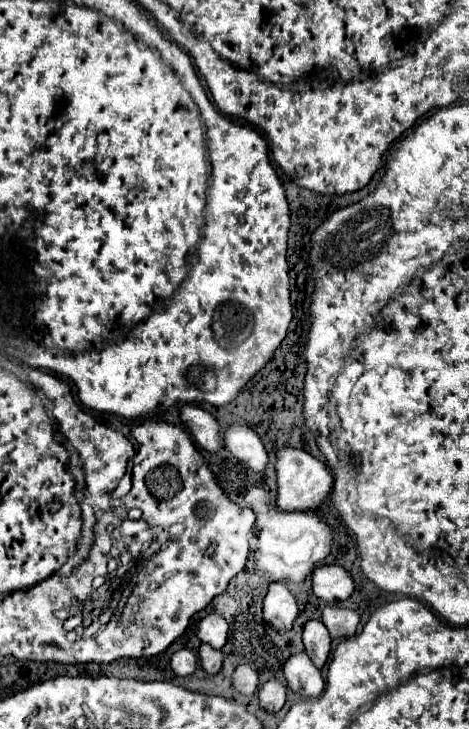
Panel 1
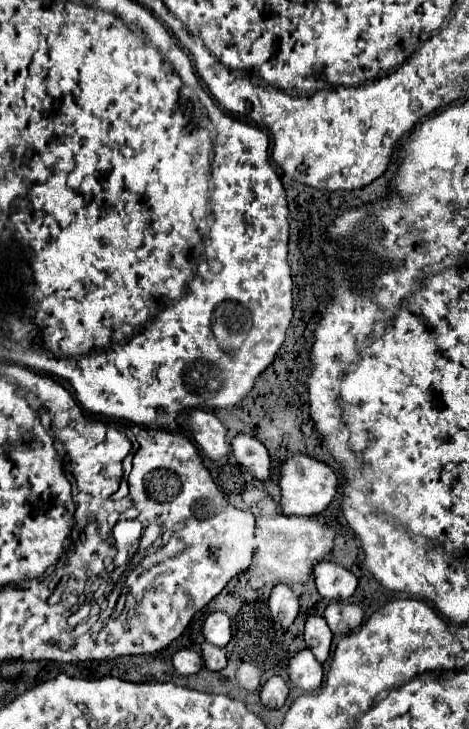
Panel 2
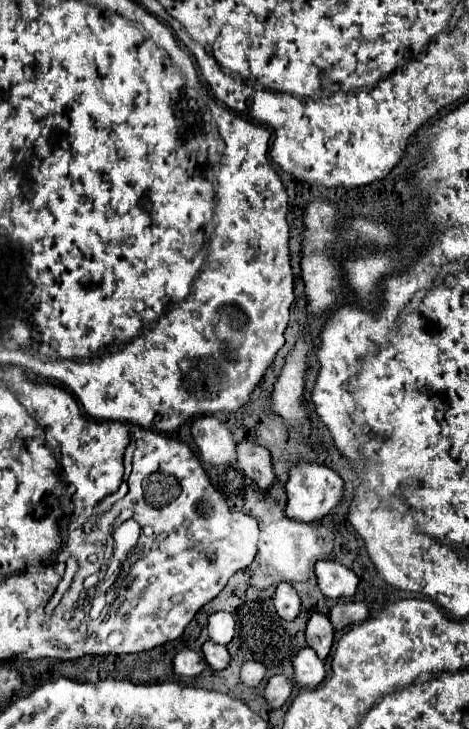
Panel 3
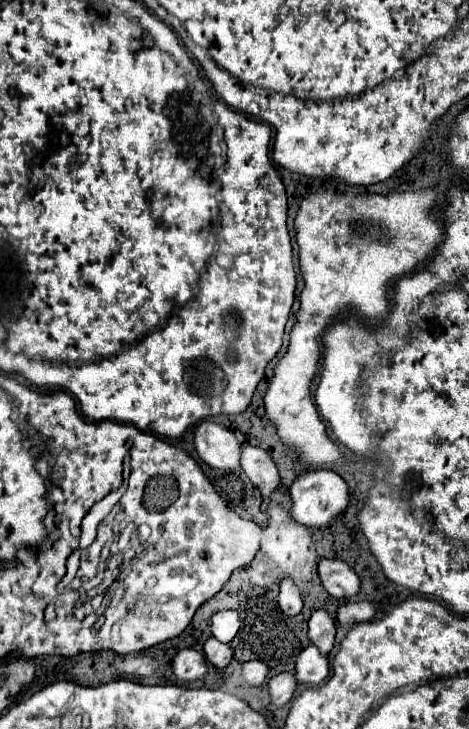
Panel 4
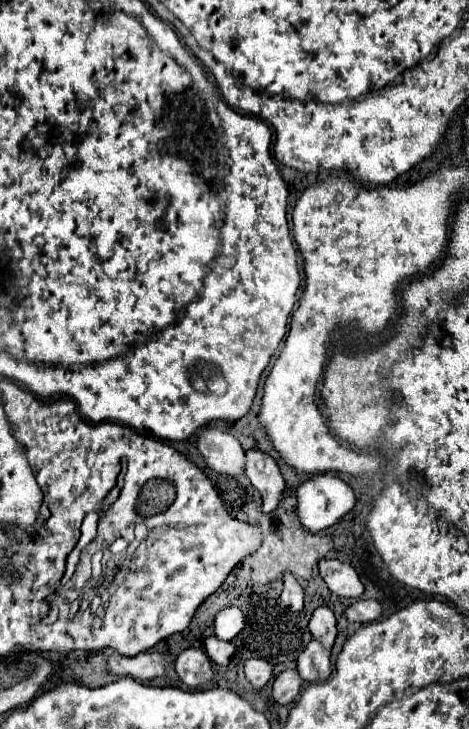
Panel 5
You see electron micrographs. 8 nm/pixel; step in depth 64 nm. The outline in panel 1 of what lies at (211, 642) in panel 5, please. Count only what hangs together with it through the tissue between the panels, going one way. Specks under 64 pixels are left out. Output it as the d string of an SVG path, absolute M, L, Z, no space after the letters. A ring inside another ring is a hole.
M202 644L200 650L198 650L198 654L200 654L200 664L202 664L202 668L204 668L208 674L216 674L216 672L222 670L224 656L222 656L220 650L216 650L216 648L208 646L208 644Z

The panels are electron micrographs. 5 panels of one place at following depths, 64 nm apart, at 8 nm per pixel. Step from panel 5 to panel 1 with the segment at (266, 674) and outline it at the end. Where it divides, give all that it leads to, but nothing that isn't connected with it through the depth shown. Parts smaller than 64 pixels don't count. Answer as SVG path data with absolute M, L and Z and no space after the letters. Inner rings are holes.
M242 664L234 670L234 678L232 678L232 684L238 692L242 694L248 694L252 696L256 690L258 690L258 674L252 666L248 664Z

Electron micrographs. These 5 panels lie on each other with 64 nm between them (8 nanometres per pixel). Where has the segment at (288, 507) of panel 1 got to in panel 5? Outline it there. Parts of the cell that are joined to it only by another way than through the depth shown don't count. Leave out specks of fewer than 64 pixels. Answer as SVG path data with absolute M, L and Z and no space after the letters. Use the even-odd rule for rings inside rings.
M318 474L296 488L298 518L310 530L318 532L340 522L356 504L352 488L332 474Z

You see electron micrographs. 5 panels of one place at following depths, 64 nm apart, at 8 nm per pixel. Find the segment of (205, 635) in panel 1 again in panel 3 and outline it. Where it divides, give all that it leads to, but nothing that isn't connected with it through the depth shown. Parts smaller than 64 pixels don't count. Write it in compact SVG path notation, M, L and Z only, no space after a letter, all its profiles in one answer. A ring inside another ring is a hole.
M214 612L208 618L208 634L216 644L228 644L234 638L236 620L230 612Z

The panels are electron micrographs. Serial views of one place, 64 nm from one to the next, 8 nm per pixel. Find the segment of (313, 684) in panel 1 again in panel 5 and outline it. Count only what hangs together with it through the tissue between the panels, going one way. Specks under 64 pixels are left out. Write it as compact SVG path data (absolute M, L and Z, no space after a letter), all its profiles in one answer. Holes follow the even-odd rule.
M312 640L306 650L298 656L298 672L304 682L320 682L332 674L330 650L318 640Z

